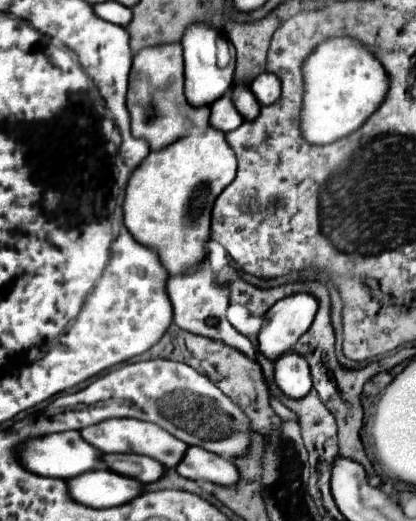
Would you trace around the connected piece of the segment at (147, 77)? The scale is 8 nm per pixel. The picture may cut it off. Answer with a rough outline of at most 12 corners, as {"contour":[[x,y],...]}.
{"contour":[[180,44],[134,56],[150,152],[124,226],[168,278],[200,264],[236,156],[184,100]]}

